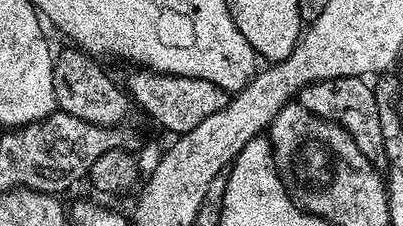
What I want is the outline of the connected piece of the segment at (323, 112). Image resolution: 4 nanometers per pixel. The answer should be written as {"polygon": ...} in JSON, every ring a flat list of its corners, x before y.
{"polygon":[[339,77,307,85,301,90,299,101,303,109,315,113,320,119,330,119,338,123,342,129,359,145,359,149,375,165,385,163,385,150,383,149,383,129,379,125,379,105,377,92,369,87,361,77]]}

